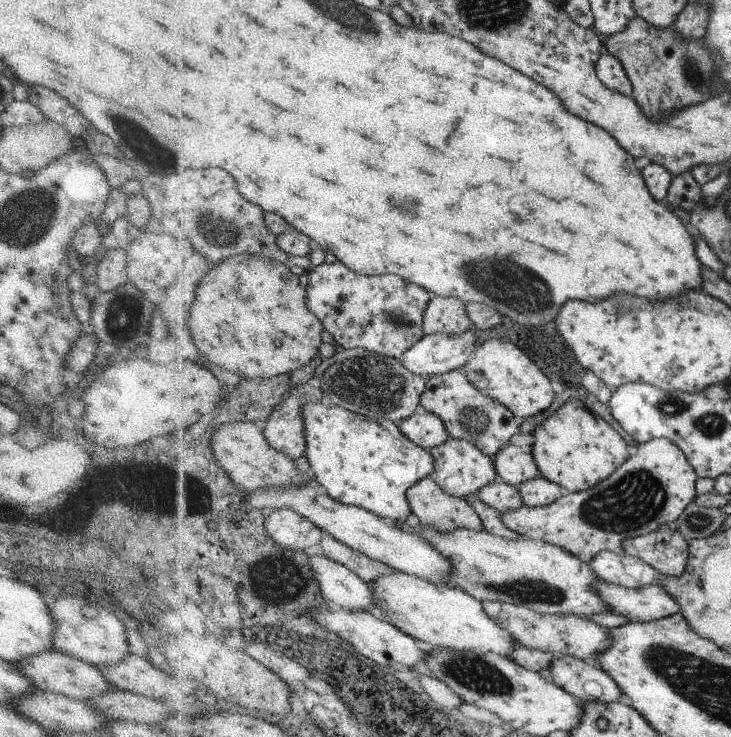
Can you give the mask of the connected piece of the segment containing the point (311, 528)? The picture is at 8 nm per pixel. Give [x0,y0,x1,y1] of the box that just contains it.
[268,508,324,550]

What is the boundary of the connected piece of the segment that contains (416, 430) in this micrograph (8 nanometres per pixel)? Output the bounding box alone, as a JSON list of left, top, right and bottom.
[401,411,450,448]

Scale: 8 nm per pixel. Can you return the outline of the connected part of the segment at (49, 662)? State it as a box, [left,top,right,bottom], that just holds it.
[16,649,112,700]

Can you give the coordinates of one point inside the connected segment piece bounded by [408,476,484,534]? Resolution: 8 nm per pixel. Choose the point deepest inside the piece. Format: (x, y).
(440, 510)

